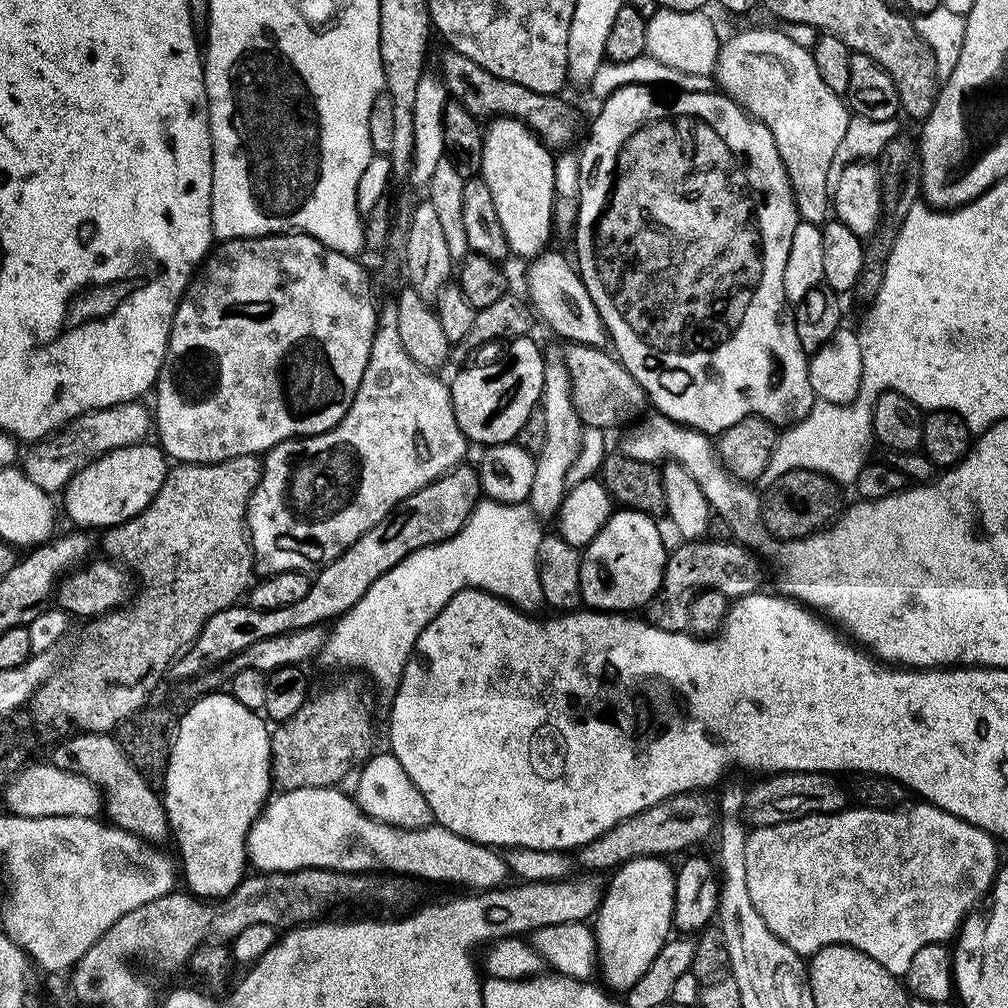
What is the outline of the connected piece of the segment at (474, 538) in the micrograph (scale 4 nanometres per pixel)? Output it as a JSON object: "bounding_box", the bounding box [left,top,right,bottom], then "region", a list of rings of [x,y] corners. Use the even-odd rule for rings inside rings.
{"bounding_box":[322,502,545,690],"region":[[[480,502],[472,509],[468,520],[448,540],[441,544],[430,544],[428,547],[410,554],[398,562],[382,578],[378,578],[362,594],[362,598],[349,612],[345,612],[331,625],[324,637],[322,657],[328,668],[361,668],[372,675],[372,680],[380,688],[394,690],[400,684],[400,675],[404,672],[418,634],[454,598],[454,594],[468,588],[479,588],[492,596],[508,601],[521,612],[536,614],[539,608],[545,607],[542,594],[542,582],[538,574],[538,546],[542,535],[541,525],[531,506],[522,504],[497,504]]]}

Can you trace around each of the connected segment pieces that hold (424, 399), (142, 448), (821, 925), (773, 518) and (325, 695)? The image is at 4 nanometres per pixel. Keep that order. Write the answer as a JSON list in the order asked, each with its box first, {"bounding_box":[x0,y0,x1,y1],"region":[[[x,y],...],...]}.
[{"bounding_box":[246,303,470,574],"region":[[[392,303],[386,305],[385,308],[381,307],[376,321],[376,333],[372,339],[370,358],[366,362],[366,370],[362,374],[362,382],[358,386],[358,390],[352,399],[352,405],[348,407],[346,414],[333,428],[326,430],[322,434],[302,436],[298,440],[287,440],[281,444],[276,444],[270,451],[263,453],[260,481],[248,503],[248,518],[246,521],[246,527],[252,545],[254,564],[259,571],[261,568],[261,573],[273,574],[284,571],[298,571],[312,574],[326,567],[327,564],[331,564],[332,561],[337,560],[354,542],[358,542],[358,538],[362,538],[362,534],[366,534],[366,530],[385,523],[388,517],[392,515],[393,510],[406,497],[414,494],[418,490],[422,490],[427,484],[434,482],[439,476],[443,476],[445,472],[452,471],[453,468],[457,467],[463,461],[460,459],[463,458],[464,451],[470,448],[470,442],[464,437],[462,430],[458,426],[458,422],[454,418],[452,393],[449,385],[445,381],[443,384],[436,377],[438,375],[429,374],[425,369],[411,360],[400,341],[401,329],[402,316],[398,311],[397,305]]]},{"bounding_box":[62,442,169,530],"region":[[[145,442],[134,446],[122,446],[118,450],[110,450],[110,454],[102,454],[94,462],[90,462],[68,485],[62,489],[64,508],[80,530],[107,530],[116,524],[134,518],[162,490],[162,482],[168,476],[169,457],[156,442]]]},{"bounding_box":[743,802,1000,978],"region":[[[916,802],[913,808],[908,807],[893,810],[852,806],[852,809],[849,807],[838,812],[825,812],[822,816],[803,816],[790,822],[776,823],[774,826],[751,829],[745,837],[743,861],[746,863],[746,886],[750,900],[754,903],[758,914],[762,915],[762,922],[766,922],[772,933],[782,938],[782,942],[786,942],[786,946],[790,946],[790,950],[796,951],[800,957],[809,958],[820,948],[831,944],[849,944],[864,951],[870,958],[874,958],[875,962],[881,963],[897,978],[903,977],[910,969],[910,962],[913,961],[914,954],[917,954],[918,950],[924,946],[949,941],[959,931],[964,917],[977,905],[975,903],[978,898],[981,895],[982,898],[991,889],[1000,864],[996,852],[997,841],[991,833],[982,831],[980,827],[966,823],[948,812],[941,813],[939,820],[939,817],[932,812],[935,807],[933,804]]]},{"bounding_box":[760,469,839,542],"region":[[[806,469],[787,471],[761,493],[760,520],[765,531],[776,539],[787,542],[811,536],[827,527],[839,513],[839,485],[828,476]]]},{"bounding_box":[272,684,372,792],"region":[[[336,684],[333,688],[328,688],[325,692],[320,692],[313,695],[302,706],[302,710],[298,710],[298,714],[294,714],[294,718],[283,721],[279,725],[280,729],[275,729],[272,732],[272,779],[277,789],[289,792],[290,790],[298,790],[299,788],[331,788],[339,785],[340,779],[357,766],[363,765],[364,761],[368,759],[370,755],[370,749],[368,747],[372,744],[372,700],[368,697],[368,692],[364,688],[359,688],[356,684]]]}]

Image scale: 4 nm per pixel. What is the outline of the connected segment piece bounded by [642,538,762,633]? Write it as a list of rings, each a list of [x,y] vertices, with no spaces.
[[[701,538],[681,545],[681,548],[668,552],[660,591],[648,601],[642,612],[643,619],[658,630],[683,633],[688,628],[688,607],[691,606],[696,593],[701,590],[721,592],[726,597],[739,598],[748,596],[761,587],[762,560],[753,549],[739,542],[711,538]]]

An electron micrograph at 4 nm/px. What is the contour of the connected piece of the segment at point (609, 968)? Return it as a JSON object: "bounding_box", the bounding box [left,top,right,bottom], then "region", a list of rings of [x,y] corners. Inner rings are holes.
{"bounding_box":[594,856,676,989],"region":[[[643,856],[620,865],[611,873],[612,885],[609,888],[607,885],[600,907],[594,913],[598,972],[604,975],[603,983],[609,989],[632,988],[670,938],[674,928],[672,907],[676,877],[673,865],[668,863],[659,856]]]}

